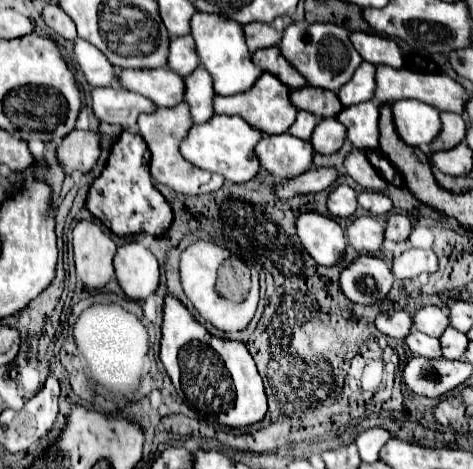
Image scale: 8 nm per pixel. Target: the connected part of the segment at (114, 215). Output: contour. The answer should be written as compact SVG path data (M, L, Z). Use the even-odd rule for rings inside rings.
M123 132L119 140L127 140L127 168L123 170L123 166L119 164L107 164L101 176L91 184L85 206L95 218L99 218L111 232L119 236L141 232L151 236L163 236L173 224L173 208L167 204L163 194L151 184L147 146L143 144L141 136L133 136L129 132Z

